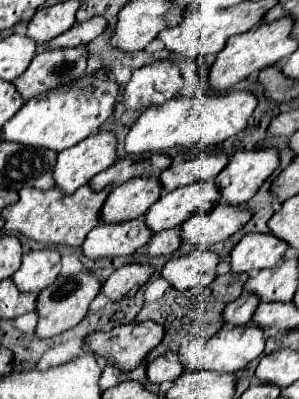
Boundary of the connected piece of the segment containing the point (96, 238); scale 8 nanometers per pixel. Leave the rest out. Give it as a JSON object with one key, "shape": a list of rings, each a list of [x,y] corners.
{"shape":[[[143,217],[133,219],[131,223],[99,223],[97,229],[93,229],[81,251],[87,259],[99,261],[103,257],[129,257],[135,253],[135,249],[143,247],[151,239],[151,229],[145,225]]]}

